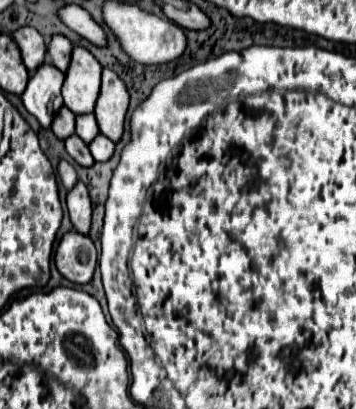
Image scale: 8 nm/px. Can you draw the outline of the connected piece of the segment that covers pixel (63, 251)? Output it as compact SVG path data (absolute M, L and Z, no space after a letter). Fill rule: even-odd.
M70 230L62 236L54 260L58 272L66 280L76 284L86 284L94 274L98 252L94 242L86 234Z

